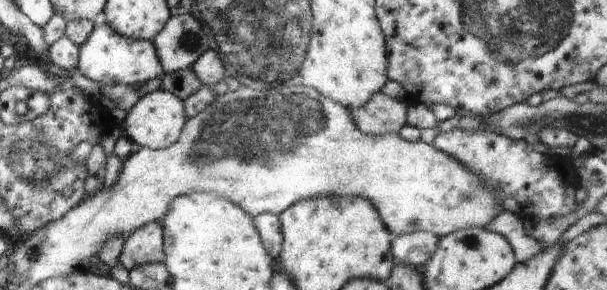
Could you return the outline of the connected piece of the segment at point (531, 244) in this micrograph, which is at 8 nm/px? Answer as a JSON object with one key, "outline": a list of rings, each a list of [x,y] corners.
{"outline":[[[503,209],[484,226],[485,229],[506,238],[512,247],[516,264],[527,261],[542,250],[538,242],[527,233],[523,224],[524,221],[520,216]]]}

